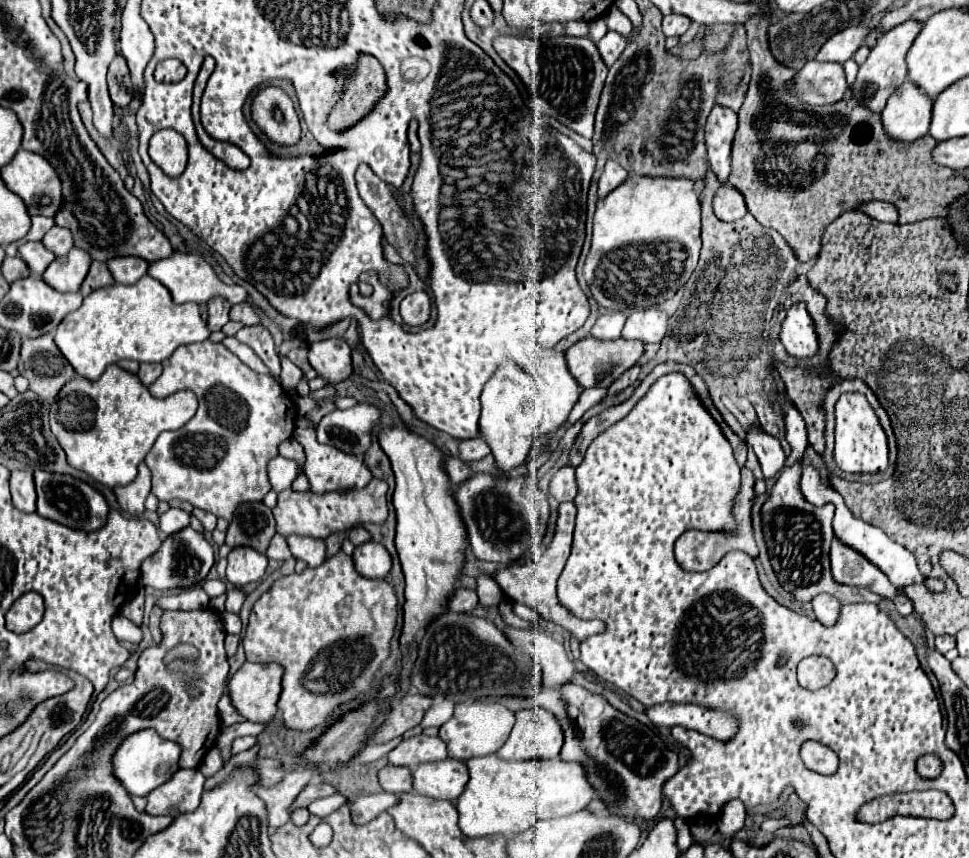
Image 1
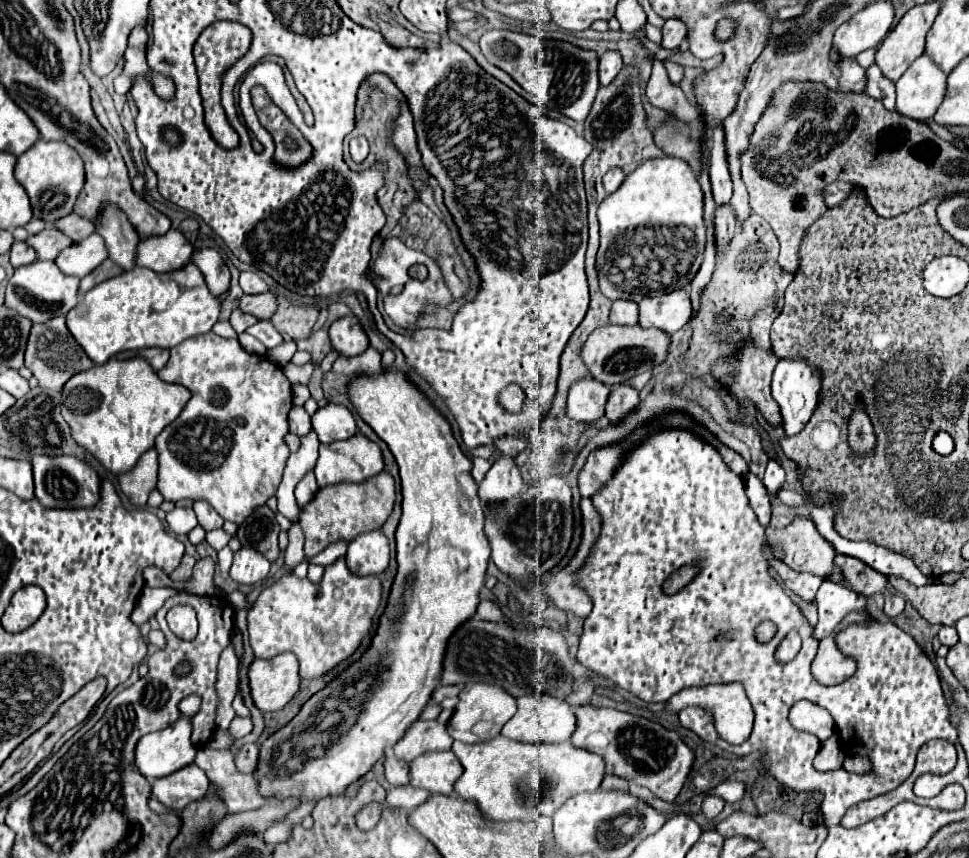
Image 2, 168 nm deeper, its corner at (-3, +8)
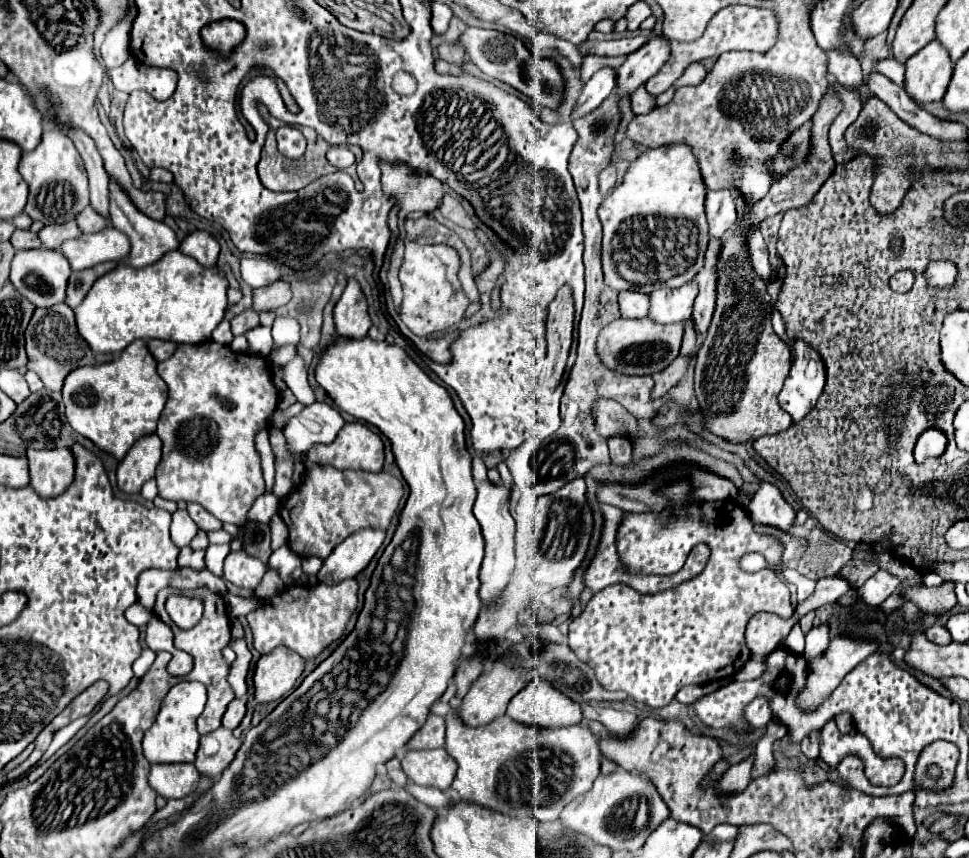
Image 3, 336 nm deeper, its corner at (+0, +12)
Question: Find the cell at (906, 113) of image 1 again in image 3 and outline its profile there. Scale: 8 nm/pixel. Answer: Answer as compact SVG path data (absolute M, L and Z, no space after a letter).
M931 41L911 59L907 59L905 67L903 87L915 103L923 105L943 99L951 81L953 63L949 61L949 53L937 41Z

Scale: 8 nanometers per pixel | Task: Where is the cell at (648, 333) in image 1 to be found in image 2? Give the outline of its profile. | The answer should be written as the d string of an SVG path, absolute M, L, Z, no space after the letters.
M678 289L660 297L644 297L644 301L640 301L638 305L640 327L656 327L664 329L666 333L676 333L678 329L682 329L692 315L690 293L686 289Z

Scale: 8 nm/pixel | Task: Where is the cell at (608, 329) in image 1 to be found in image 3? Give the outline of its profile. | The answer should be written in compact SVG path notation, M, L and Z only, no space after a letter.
M621 291L619 293L619 309L621 309L621 317L627 317L627 319L647 317L649 295L635 293L635 291Z

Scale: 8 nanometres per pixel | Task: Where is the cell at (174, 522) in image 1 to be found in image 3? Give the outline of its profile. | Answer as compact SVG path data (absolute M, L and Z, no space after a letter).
M177 509L173 513L173 523L171 523L171 539L177 547L185 547L189 545L189 541L195 537L197 533L197 525L193 523L193 519L189 517L189 513L185 509Z

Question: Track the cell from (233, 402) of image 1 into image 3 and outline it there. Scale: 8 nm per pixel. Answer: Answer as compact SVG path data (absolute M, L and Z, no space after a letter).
M205 341L201 345L177 345L177 353L157 365L157 373L169 387L165 417L161 413L157 435L163 441L163 457L157 465L155 481L159 495L171 501L193 501L203 505L223 523L243 525L251 505L265 493L261 455L255 449L255 435L269 427L279 403L273 371L265 357L235 353L229 345Z

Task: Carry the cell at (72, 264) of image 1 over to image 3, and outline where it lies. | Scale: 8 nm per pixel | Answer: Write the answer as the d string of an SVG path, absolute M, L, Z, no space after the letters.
M107 227L89 237L69 239L59 251L69 259L73 271L81 271L105 261L123 259L129 253L129 239L115 227Z

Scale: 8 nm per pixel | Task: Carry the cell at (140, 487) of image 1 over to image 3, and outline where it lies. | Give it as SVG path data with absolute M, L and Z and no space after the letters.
M155 433L141 437L117 467L119 489L127 495L139 493L143 483L155 475L159 459L161 459L161 439Z

